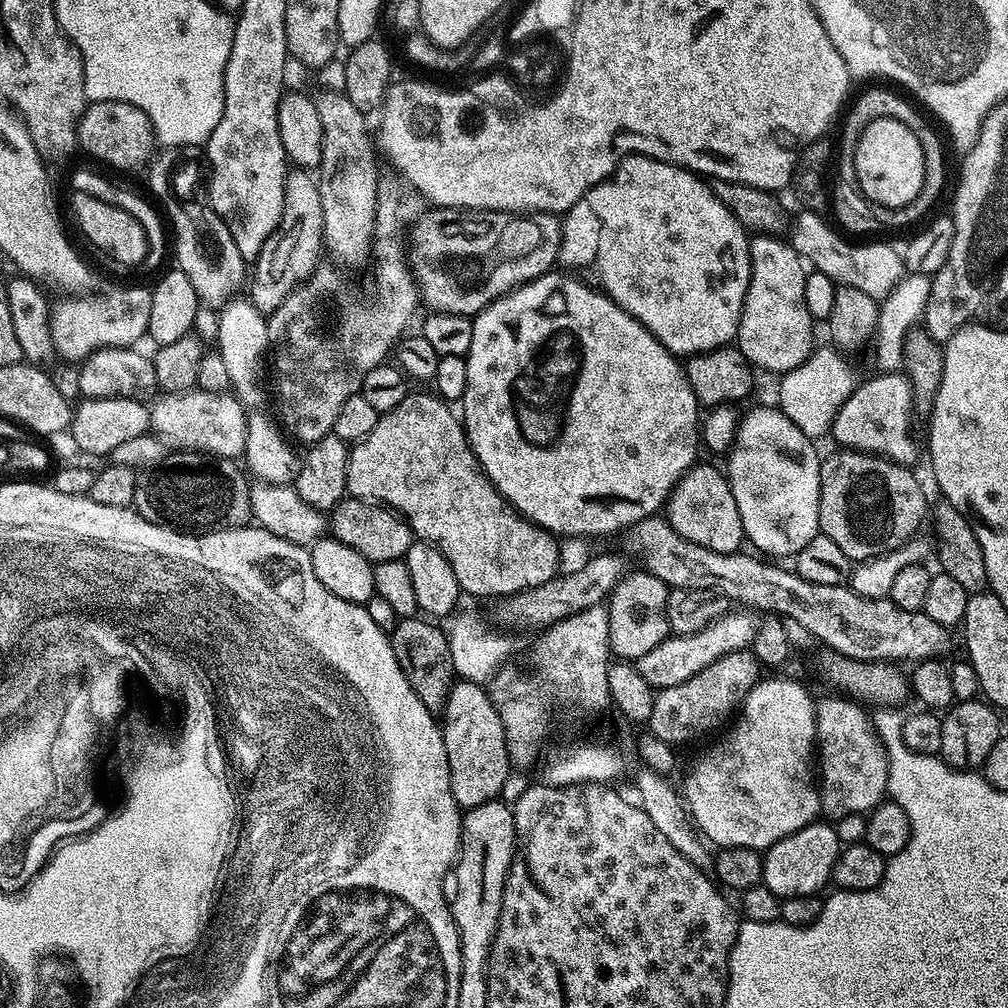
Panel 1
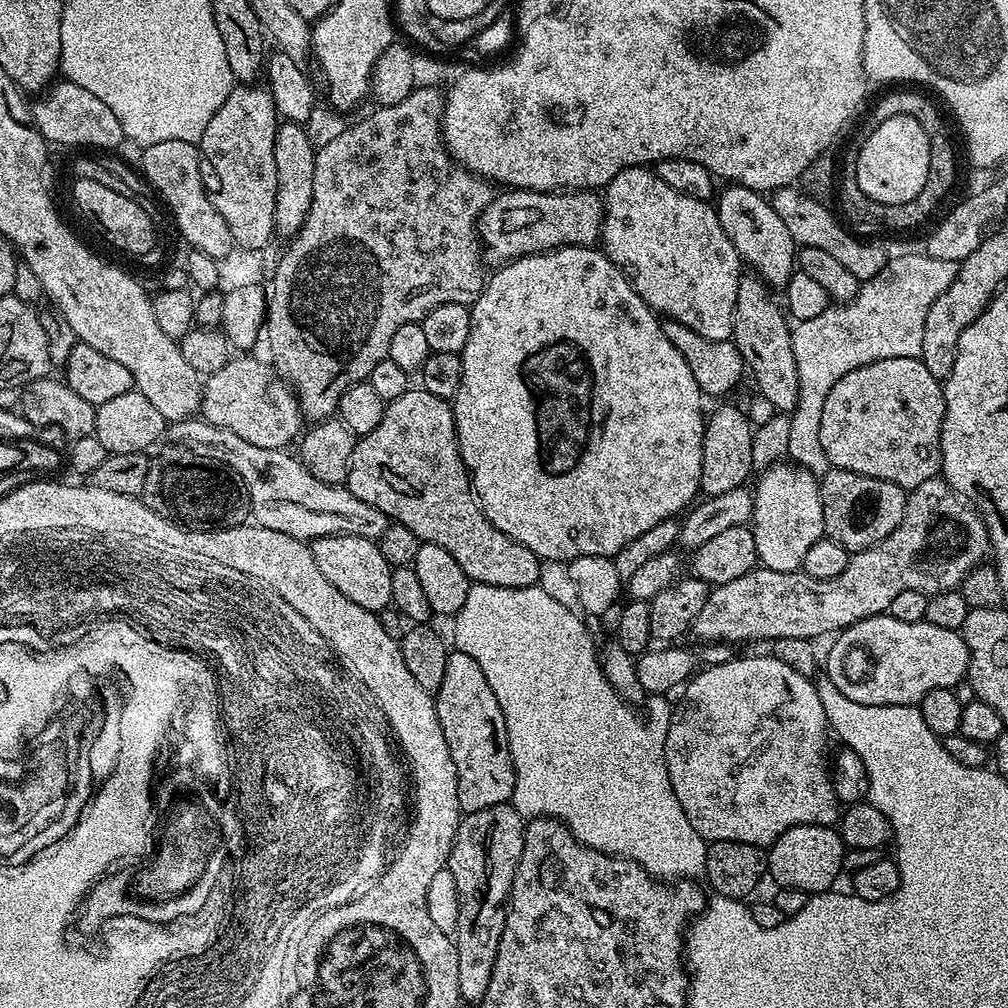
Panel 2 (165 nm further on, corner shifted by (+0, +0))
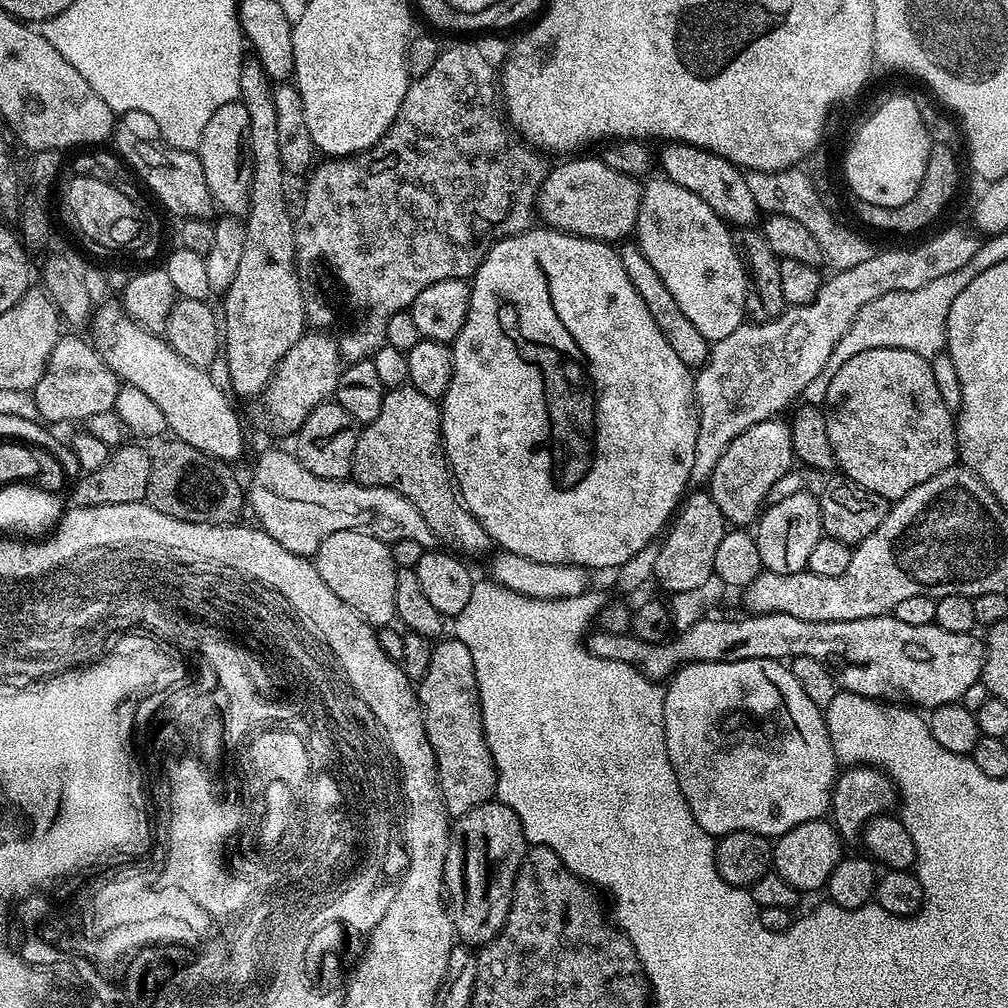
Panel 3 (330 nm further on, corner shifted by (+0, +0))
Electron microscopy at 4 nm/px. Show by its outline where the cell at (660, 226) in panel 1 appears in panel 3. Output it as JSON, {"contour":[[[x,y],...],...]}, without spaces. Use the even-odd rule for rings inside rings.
{"contour":[[[652,178],[643,185],[640,194],[640,209],[636,219],[636,230],[634,233],[635,243],[646,254],[650,261],[650,266],[658,270],[662,282],[666,282],[666,290],[670,290],[670,295],[674,302],[678,302],[678,307],[682,309],[682,314],[694,322],[694,326],[709,342],[715,342],[734,334],[740,324],[745,323],[746,313],[746,290],[748,289],[748,279],[744,273],[742,262],[738,258],[736,248],[732,245],[732,232],[729,225],[724,223],[724,219],[698,194],[690,194],[686,186],[678,186],[667,178]]]}

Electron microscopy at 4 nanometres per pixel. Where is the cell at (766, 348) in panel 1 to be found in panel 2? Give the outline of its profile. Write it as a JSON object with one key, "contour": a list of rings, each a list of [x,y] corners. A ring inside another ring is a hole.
{"contour":[[[729,183],[719,189],[714,207],[741,261],[747,267],[749,264],[753,268],[749,269],[769,289],[782,290],[785,288],[794,271],[794,257],[797,255],[798,245],[790,234],[790,230],[786,230],[782,218],[778,218],[771,203],[753,188]]]}

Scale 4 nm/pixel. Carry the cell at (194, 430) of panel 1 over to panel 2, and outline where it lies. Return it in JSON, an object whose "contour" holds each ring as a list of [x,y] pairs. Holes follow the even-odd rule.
{"contour":[[[233,357],[214,374],[209,375],[201,389],[201,417],[212,425],[231,430],[251,445],[262,449],[285,449],[301,433],[302,417],[295,393],[285,383],[274,377],[271,367],[256,358]]]}

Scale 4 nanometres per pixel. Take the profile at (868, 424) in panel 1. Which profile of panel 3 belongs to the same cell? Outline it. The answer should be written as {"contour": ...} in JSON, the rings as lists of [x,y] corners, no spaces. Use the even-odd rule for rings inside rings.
{"contour":[[[905,348],[862,350],[832,373],[830,386],[822,401],[826,418],[826,434],[834,446],[836,468],[858,486],[878,494],[883,500],[902,499],[914,486],[930,482],[934,474],[957,463],[956,421],[953,409],[942,402],[942,394],[934,382],[934,370],[929,357],[919,356]]]}

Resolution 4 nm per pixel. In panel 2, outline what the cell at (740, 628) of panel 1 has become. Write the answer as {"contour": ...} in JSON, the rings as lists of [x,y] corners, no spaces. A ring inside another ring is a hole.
{"contour":[[[942,478],[922,482],[922,486],[907,493],[907,498],[902,522],[898,522],[896,529],[886,538],[882,538],[882,542],[851,553],[846,570],[842,570],[838,578],[819,580],[810,578],[803,570],[779,572],[757,566],[751,572],[742,574],[742,578],[715,585],[709,591],[701,613],[692,623],[691,633],[695,634],[701,643],[729,646],[744,644],[747,640],[812,640],[817,638],[816,636],[826,635],[827,632],[839,633],[859,620],[887,613],[890,602],[894,602],[895,596],[902,594],[902,590],[922,590],[931,594],[959,589],[961,582],[987,561],[984,559],[989,559],[988,527],[979,512],[968,503],[968,499],[958,495]]]}

